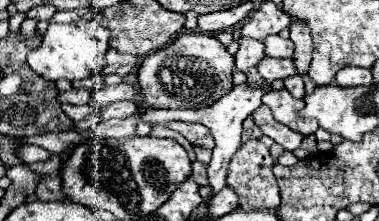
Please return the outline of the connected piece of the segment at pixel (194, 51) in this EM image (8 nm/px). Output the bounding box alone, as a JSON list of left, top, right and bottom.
[92,32,234,138]

